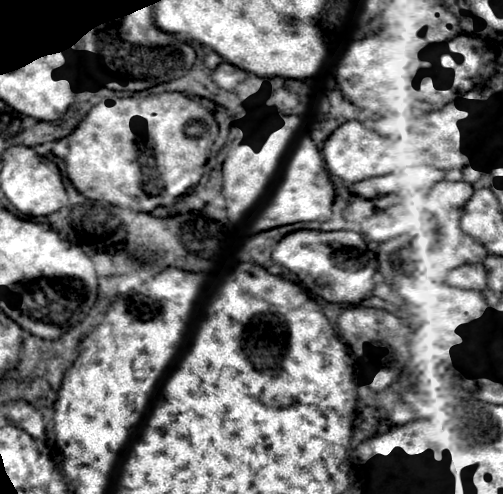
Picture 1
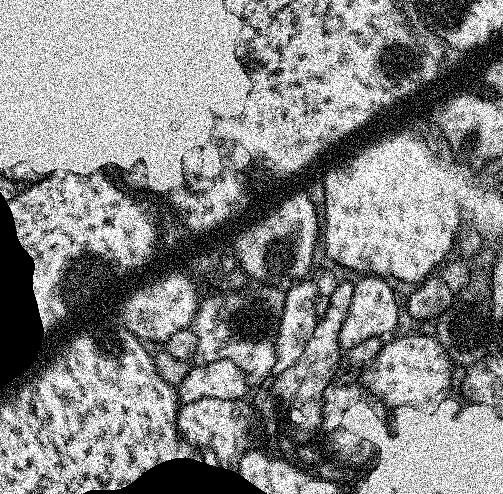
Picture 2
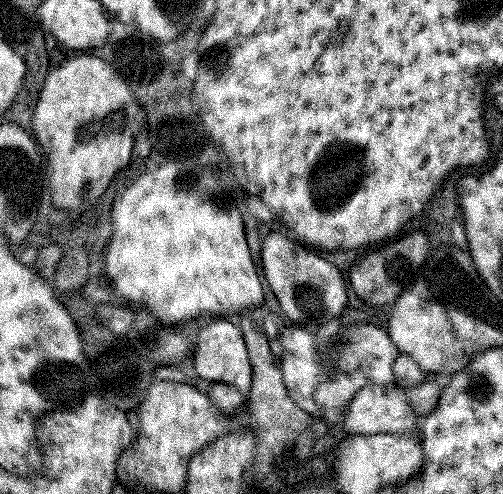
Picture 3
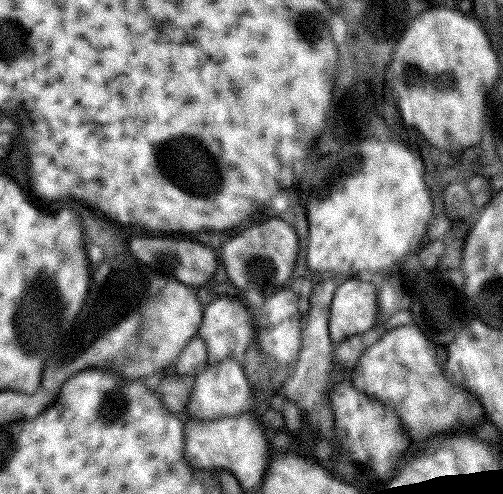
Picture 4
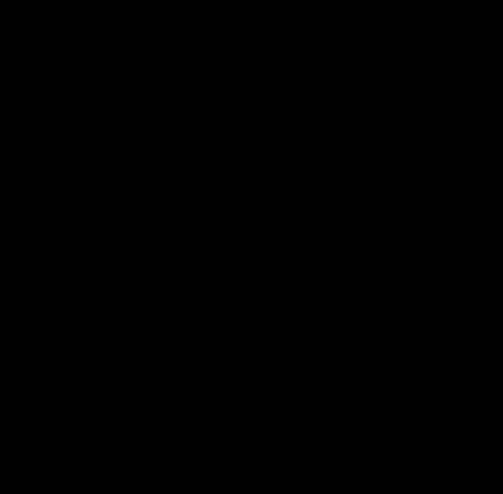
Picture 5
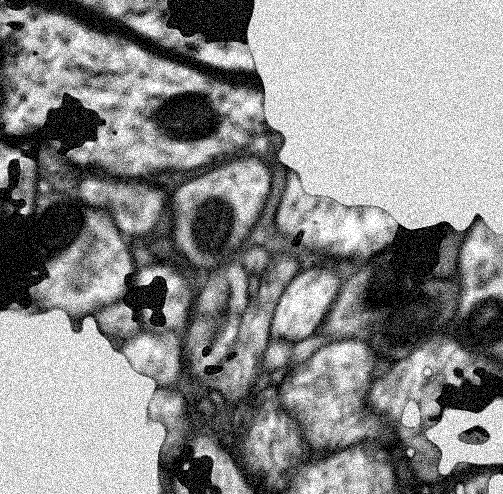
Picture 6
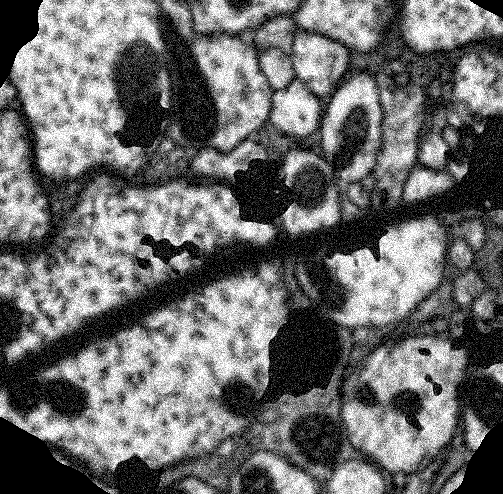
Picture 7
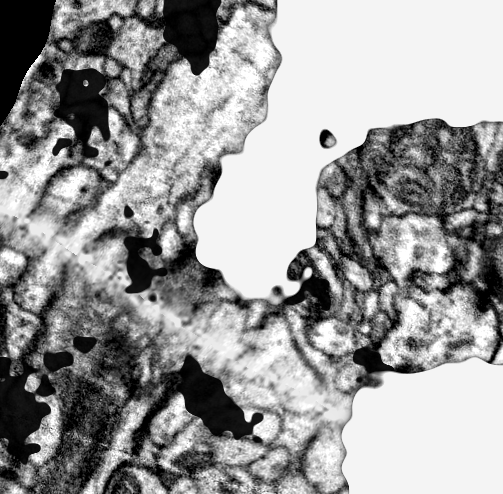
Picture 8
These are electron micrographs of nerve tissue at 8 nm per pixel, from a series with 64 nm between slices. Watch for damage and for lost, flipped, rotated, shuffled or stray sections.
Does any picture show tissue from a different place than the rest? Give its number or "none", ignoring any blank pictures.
8

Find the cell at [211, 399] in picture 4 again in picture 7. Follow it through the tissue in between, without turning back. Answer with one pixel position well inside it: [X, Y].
[320, 61]

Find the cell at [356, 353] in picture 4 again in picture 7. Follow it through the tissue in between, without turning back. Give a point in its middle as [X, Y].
[436, 154]

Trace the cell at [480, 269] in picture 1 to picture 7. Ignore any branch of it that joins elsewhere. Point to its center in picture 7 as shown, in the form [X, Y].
[278, 66]

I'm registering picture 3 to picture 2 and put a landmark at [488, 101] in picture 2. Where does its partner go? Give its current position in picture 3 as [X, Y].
[82, 144]

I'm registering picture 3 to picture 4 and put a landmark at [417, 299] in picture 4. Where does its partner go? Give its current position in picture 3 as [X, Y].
[144, 359]

